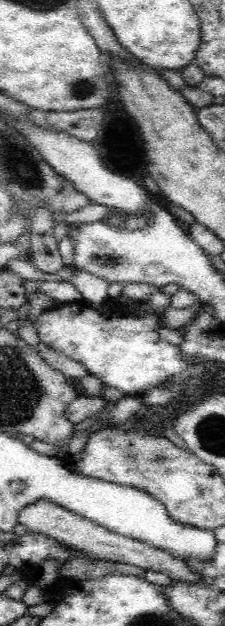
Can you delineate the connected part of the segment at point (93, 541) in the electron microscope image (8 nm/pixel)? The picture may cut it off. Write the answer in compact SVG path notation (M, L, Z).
M37 500L31 505L24 507L17 517L19 523L27 530L44 533L56 539L65 549L84 551L90 555L91 560L110 560L111 562L127 563L145 570L161 571L185 584L198 584L200 575L185 564L185 561L177 559L168 551L153 547L136 539L131 539L109 531L102 525L95 524L83 516L69 511L49 500Z

